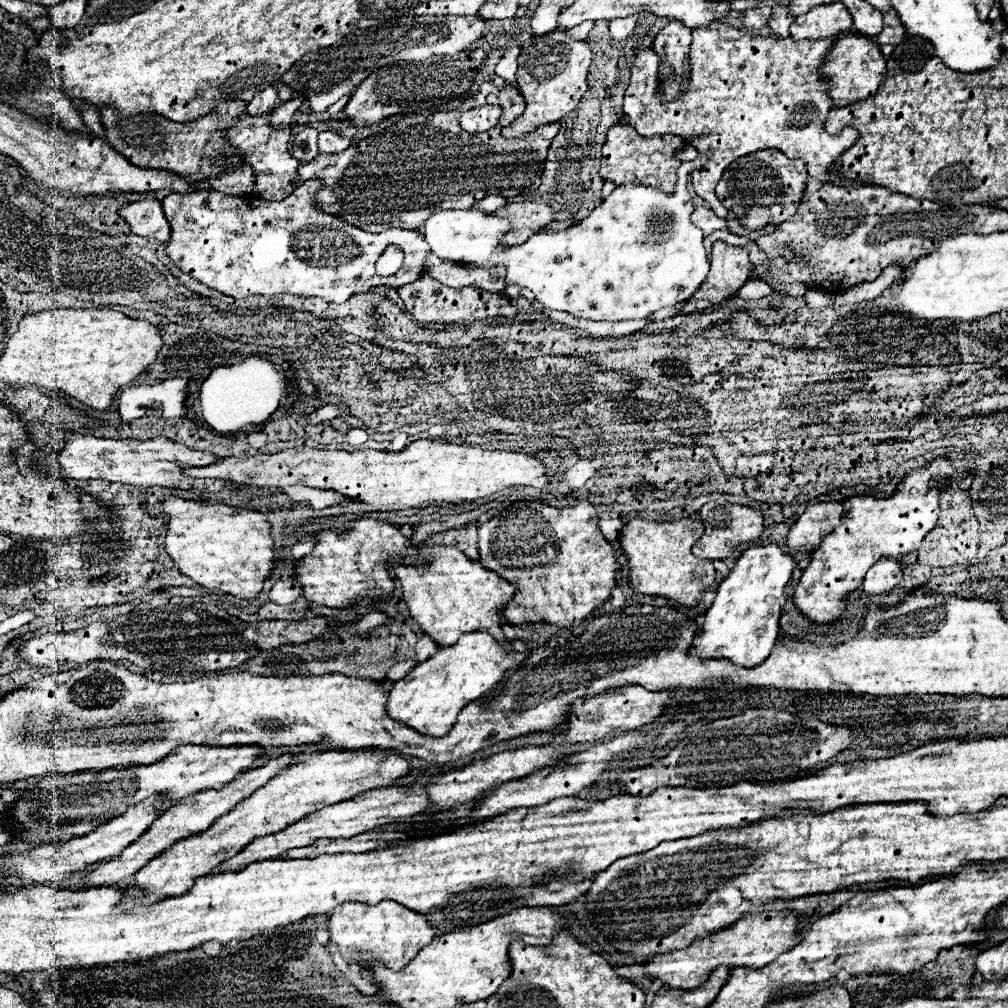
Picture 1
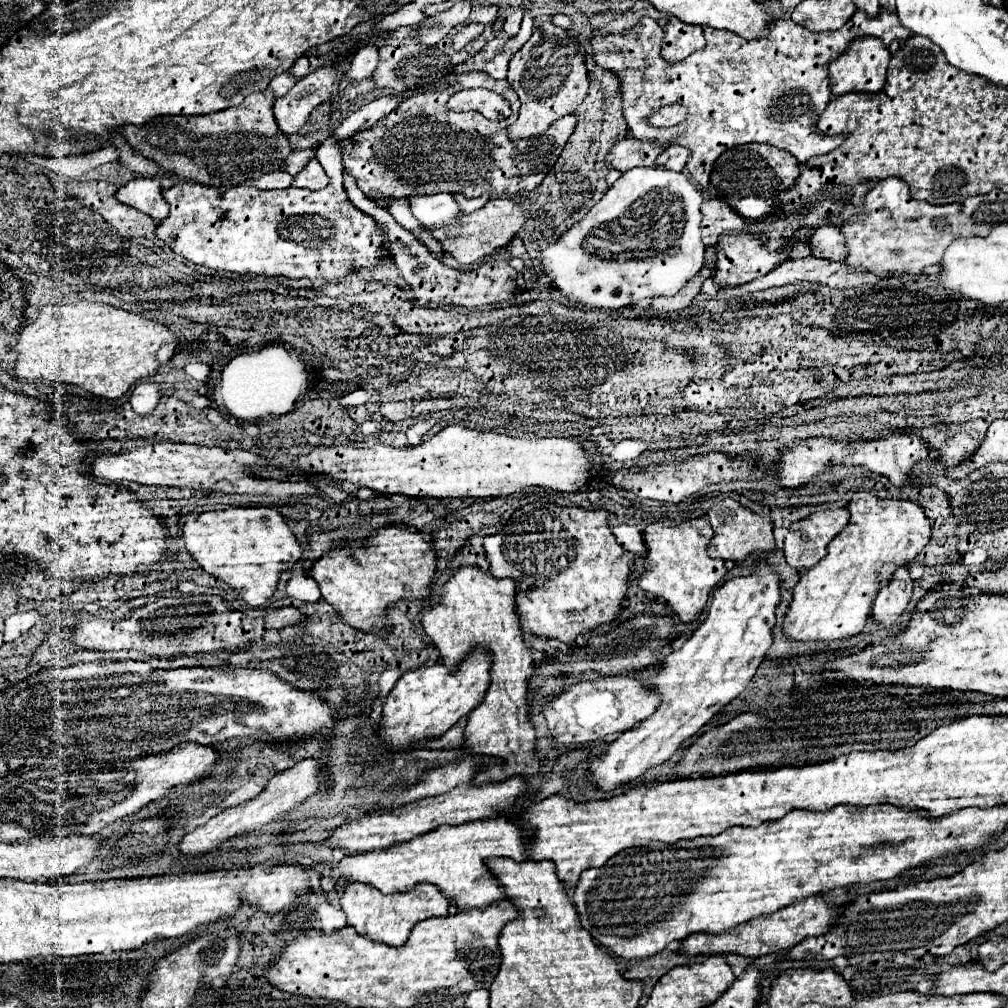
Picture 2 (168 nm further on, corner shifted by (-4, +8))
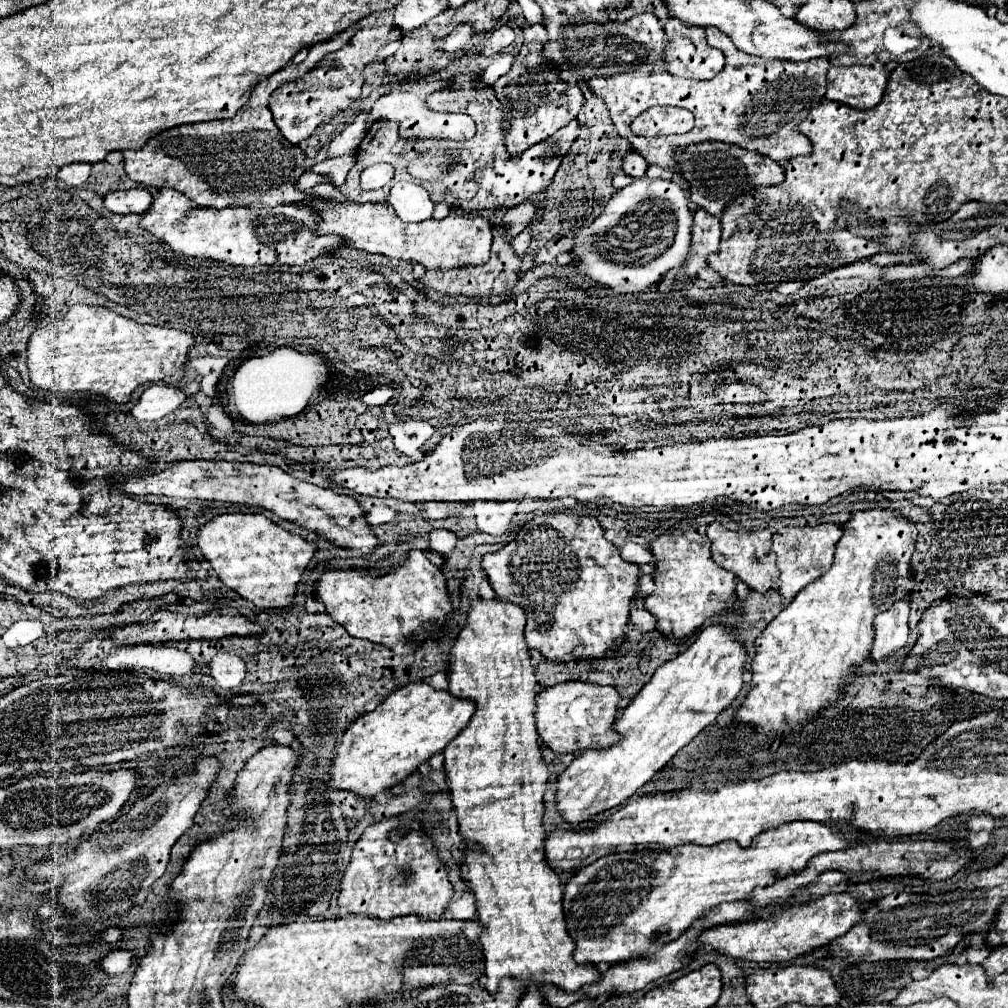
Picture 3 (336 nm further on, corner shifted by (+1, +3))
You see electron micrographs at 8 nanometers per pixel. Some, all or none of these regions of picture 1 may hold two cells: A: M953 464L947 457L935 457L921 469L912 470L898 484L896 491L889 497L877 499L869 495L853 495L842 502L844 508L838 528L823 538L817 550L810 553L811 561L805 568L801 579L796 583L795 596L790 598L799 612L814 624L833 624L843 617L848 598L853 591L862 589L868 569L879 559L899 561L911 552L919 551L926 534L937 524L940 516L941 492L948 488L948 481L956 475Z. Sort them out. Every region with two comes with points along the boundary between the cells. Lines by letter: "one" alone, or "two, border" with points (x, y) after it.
A: one

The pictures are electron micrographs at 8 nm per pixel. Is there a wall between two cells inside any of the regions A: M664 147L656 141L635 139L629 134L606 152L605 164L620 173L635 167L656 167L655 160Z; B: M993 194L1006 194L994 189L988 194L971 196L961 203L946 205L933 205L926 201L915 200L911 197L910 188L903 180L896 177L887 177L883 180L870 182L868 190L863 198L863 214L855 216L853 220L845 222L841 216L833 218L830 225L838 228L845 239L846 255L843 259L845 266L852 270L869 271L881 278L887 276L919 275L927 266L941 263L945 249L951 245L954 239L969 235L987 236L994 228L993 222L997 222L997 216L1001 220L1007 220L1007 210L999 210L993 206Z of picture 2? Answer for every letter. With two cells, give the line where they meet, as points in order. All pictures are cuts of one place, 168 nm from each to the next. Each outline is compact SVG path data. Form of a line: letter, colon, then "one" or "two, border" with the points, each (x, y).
A: one
B: one

